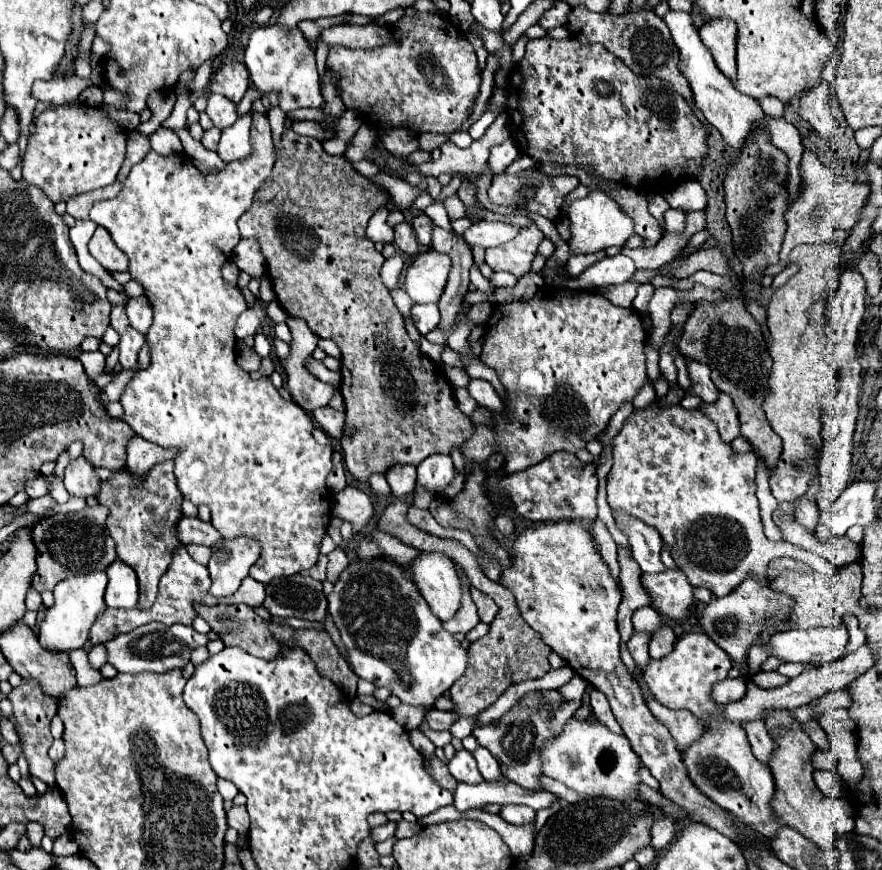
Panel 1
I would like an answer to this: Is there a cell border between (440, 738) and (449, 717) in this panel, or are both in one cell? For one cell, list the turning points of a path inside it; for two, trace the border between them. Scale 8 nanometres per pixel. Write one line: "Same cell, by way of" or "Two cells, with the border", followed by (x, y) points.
Two cells, with the border (423, 721), (427, 723), (427, 725), (431, 727), (431, 729), (434, 729), (435, 731), (449, 730)

